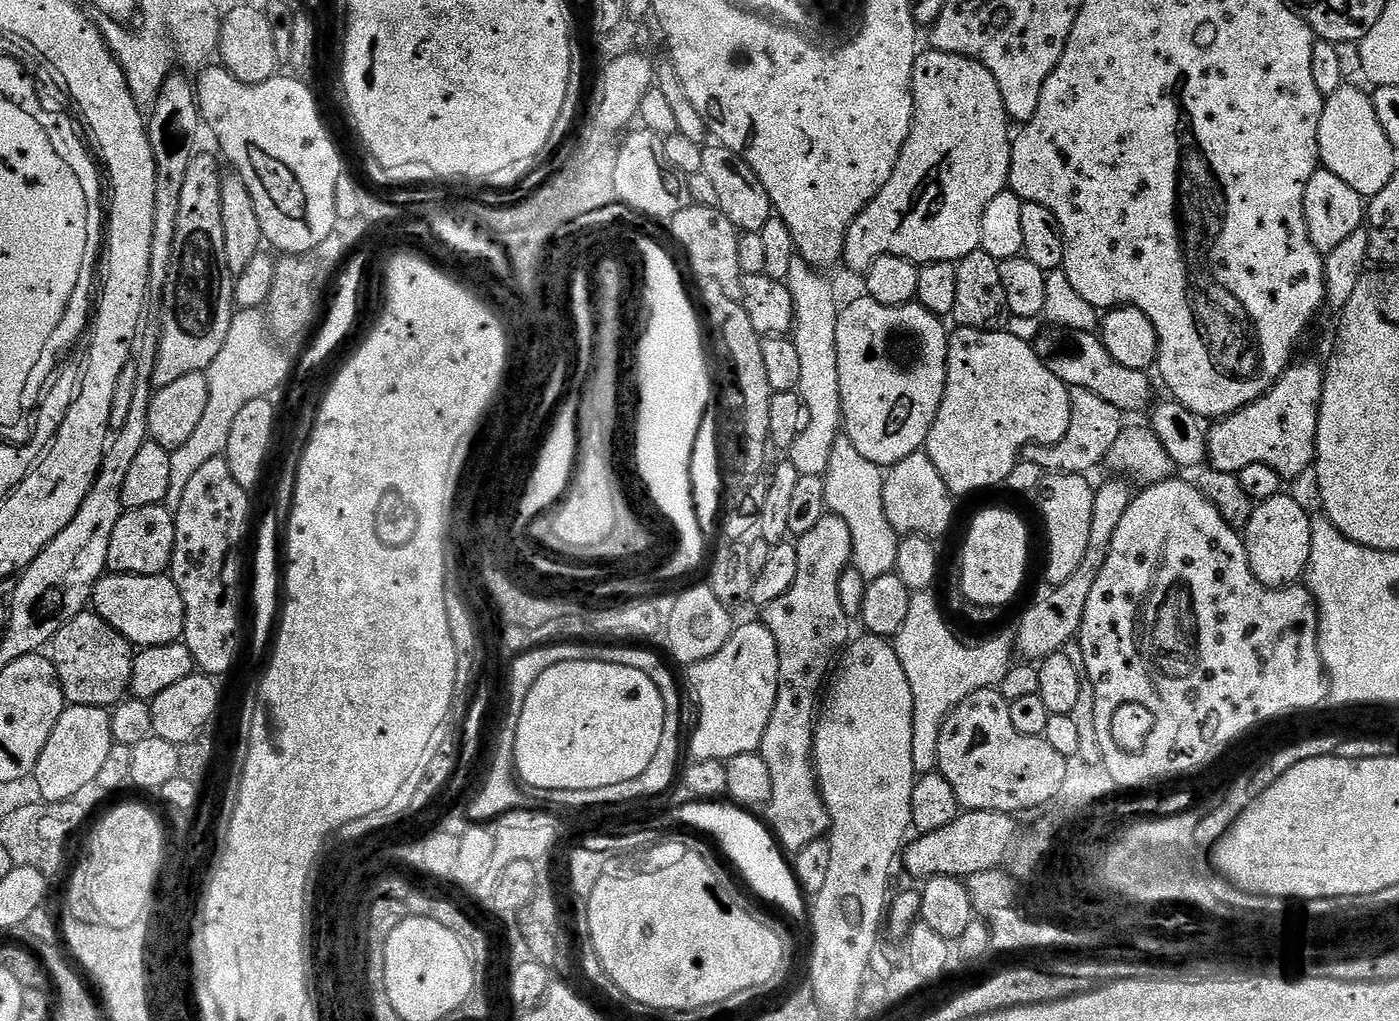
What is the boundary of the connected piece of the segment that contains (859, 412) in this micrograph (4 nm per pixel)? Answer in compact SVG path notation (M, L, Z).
M861 294L857 300L841 307L838 318L838 386L842 394L842 432L858 453L870 462L891 466L927 445L930 426L946 390L950 332L944 329L944 324L941 317L930 314L915 302L894 308L874 302L874 298L867 294Z

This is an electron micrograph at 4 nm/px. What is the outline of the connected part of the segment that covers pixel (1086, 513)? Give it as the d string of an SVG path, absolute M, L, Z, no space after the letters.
M1079 472L1048 474L1038 489L1040 512L1044 515L1044 528L1048 531L1049 585L1059 586L1066 583L1086 558L1096 497L1096 488L1088 479L1087 475Z

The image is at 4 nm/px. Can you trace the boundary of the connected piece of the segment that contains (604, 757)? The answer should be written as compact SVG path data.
M601 658L594 661L566 661L560 662L556 666L551 666L535 682L534 688L526 697L522 714L518 721L518 732L516 751L514 753L514 771L525 785L537 788L540 792L555 794L558 792L578 792L586 793L594 790L602 790L610 786L618 786L622 782L630 782L638 778L654 762L654 754L658 754L658 746L662 746L662 730L666 726L666 718L669 705L664 705L665 693L661 691L660 685L655 679L640 668L634 666L618 666L609 658Z

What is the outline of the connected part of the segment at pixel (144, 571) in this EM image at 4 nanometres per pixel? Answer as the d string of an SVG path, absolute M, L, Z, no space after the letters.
M164 504L129 508L118 518L114 534L110 534L107 571L122 576L162 576L169 571L174 554L176 517Z

